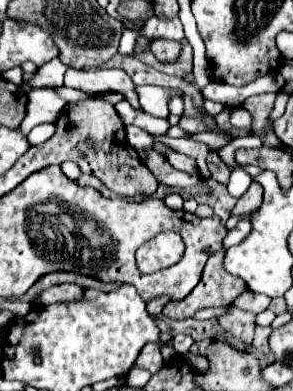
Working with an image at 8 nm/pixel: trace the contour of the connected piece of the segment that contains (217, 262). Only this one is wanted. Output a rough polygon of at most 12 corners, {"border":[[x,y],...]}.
{"border":[[223,253],[209,257],[189,297],[169,301],[163,315],[187,319],[203,307],[223,307],[245,291],[223,269]]}

